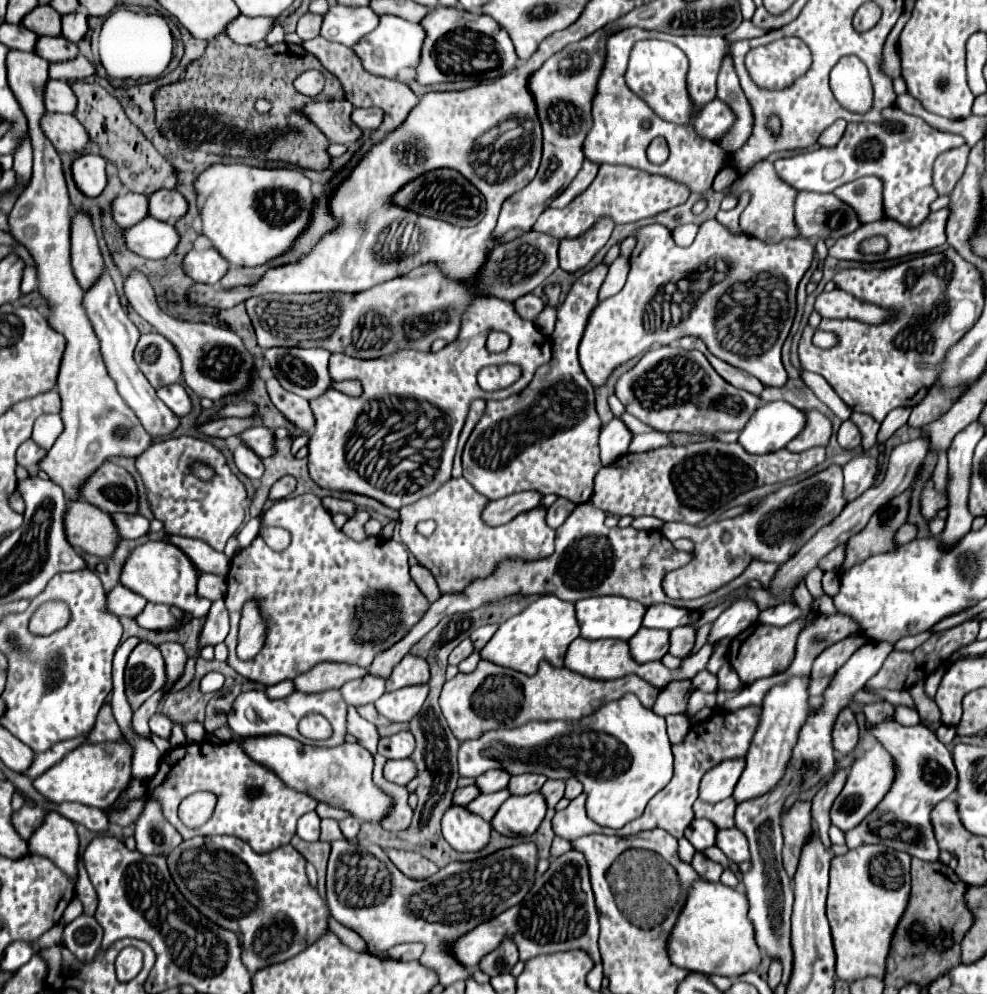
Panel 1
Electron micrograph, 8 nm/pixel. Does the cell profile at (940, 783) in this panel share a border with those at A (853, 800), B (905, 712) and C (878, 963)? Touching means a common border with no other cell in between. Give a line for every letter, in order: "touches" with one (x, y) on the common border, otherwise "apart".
A: touches (888, 788)
B: touches (904, 724)
C: touches (883, 845)

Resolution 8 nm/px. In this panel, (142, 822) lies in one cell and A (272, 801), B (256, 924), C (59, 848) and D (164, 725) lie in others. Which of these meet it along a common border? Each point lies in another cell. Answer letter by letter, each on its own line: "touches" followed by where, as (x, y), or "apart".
A: touches (162, 815)
B: touches (174, 847)
C: apart
D: apart

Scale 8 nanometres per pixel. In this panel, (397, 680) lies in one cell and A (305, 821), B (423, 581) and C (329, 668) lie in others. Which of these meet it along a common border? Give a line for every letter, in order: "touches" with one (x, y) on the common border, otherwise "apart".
A: apart
B: apart
C: apart

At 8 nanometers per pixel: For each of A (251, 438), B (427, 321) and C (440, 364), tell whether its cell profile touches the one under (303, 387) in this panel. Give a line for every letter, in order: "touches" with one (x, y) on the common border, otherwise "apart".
A: apart
B: touches (299, 347)
C: touches (328, 367)

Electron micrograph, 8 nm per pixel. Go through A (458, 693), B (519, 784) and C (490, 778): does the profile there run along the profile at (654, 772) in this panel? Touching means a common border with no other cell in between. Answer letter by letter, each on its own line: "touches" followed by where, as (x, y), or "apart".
A: touches (561, 719)
B: touches (532, 773)
C: touches (493, 769)

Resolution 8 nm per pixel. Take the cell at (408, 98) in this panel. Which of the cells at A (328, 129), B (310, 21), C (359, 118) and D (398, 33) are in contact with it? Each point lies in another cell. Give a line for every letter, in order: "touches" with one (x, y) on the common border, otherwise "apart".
A: touches (350, 102)
B: touches (311, 39)
C: touches (376, 107)
D: touches (366, 70)

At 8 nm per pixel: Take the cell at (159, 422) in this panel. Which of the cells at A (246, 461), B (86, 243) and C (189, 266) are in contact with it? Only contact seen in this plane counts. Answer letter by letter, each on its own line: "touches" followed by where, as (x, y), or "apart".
A: apart
B: touches (96, 282)
C: apart

